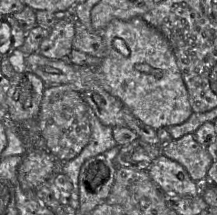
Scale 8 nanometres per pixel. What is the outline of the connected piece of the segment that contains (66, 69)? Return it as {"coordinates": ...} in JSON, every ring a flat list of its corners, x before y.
{"coordinates":[[135,17,127,21,114,19,101,33,106,51,97,67,75,66,67,60,49,59,35,52,24,58,25,68,37,75,44,82,45,87,69,85,79,93,84,93,92,88,103,88,112,96,118,98,137,119,155,130,179,125,187,121,193,110,187,87,168,40,141,17]]}

